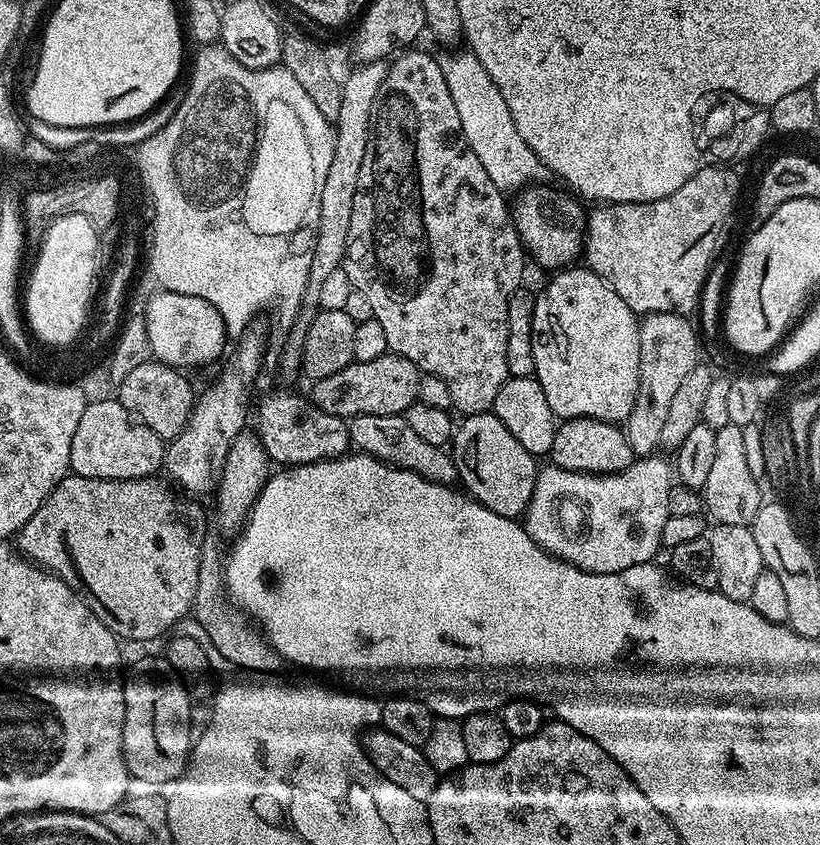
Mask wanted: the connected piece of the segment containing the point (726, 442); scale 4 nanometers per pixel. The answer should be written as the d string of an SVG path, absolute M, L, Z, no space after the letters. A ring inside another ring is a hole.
M736 424L717 428L714 443L714 463L709 477L706 478L706 486L702 489L703 507L706 512L708 510L709 517L713 516L716 524L751 525L762 503L761 481L750 470L750 462L746 458L744 430Z

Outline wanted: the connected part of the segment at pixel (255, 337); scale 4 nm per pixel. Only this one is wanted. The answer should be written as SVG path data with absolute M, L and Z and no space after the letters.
M255 330L239 337L235 344L232 357L231 352L227 357L228 365L201 396L199 393L195 397L186 426L170 441L164 453L163 471L169 472L167 475L173 481L176 479L185 493L196 498L201 498L207 492L209 495L219 484L226 454L230 454L234 438L245 431L244 419L250 416L248 399L252 396L252 383L259 378L260 367L264 364L264 340Z

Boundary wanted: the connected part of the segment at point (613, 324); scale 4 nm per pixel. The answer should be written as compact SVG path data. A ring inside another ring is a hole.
M568 266L563 270L557 271L556 276L541 292L536 296L536 305L534 306L534 326L532 327L532 345L534 346L534 375L536 380L542 386L542 394L546 394L546 402L550 402L550 410L554 410L554 414L561 421L577 420L578 418L590 418L591 420L601 420L602 422L610 422L611 424L619 425L621 422L627 421L630 410L634 410L634 398L638 398L638 386L640 385L640 326L638 323L637 313L630 310L630 306L626 306L626 302L622 302L622 298L618 298L618 294L614 294L614 290L609 286L604 279L598 274L594 274L592 269L587 266Z

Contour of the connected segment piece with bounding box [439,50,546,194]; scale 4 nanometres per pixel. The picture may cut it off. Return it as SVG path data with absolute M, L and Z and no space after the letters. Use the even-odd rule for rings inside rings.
M471 50L452 52L449 56L439 57L442 74L446 78L446 86L450 86L450 98L454 98L454 106L458 106L458 118L462 118L462 134L466 142L478 154L478 162L482 162L486 174L490 174L490 182L498 186L505 194L543 181L546 176L544 164L526 146L526 138L518 134L518 126L514 126L514 118L510 114L510 106L506 106L506 98L502 98L502 90L494 86L494 78L486 74L486 66L478 62Z

